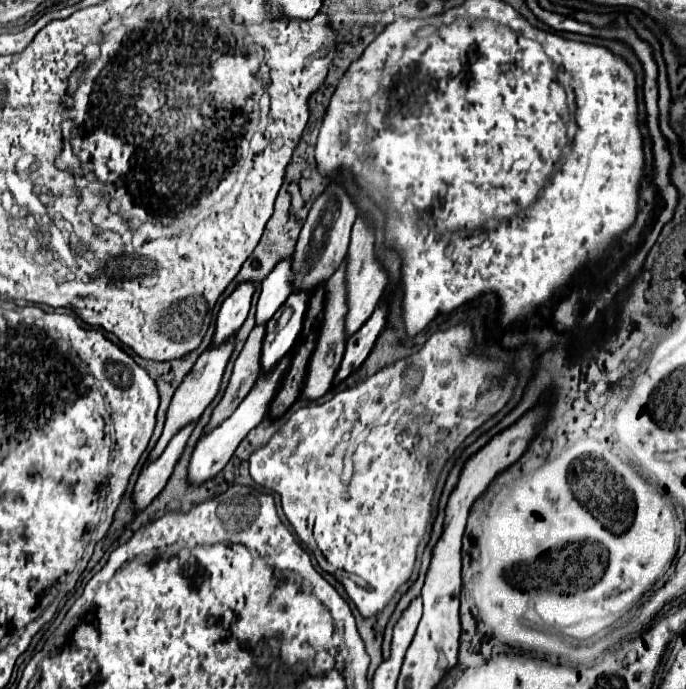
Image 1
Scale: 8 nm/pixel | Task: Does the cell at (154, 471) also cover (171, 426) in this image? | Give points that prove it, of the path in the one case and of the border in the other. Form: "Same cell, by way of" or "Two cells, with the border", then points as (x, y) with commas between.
Two cells, with the border (148, 461), (159, 458), (160, 453), (163, 453), (164, 447), (167, 447), (169, 440), (183, 426), (194, 422), (196, 419), (198, 420)

